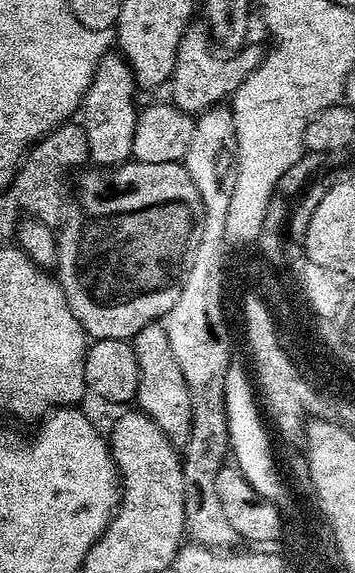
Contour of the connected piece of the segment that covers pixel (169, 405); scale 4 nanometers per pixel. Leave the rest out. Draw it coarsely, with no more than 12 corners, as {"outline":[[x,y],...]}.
{"outline":[[165,324],[132,339],[137,408],[175,447],[192,431],[192,395]]}

